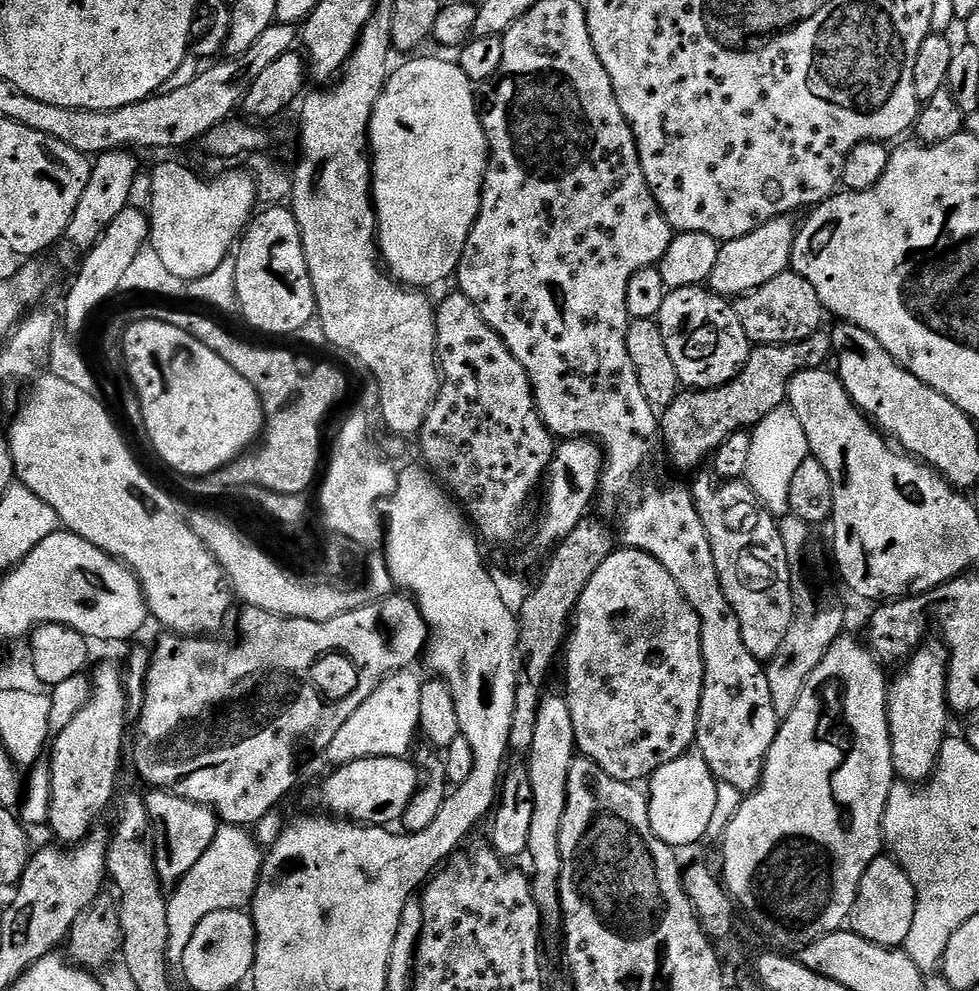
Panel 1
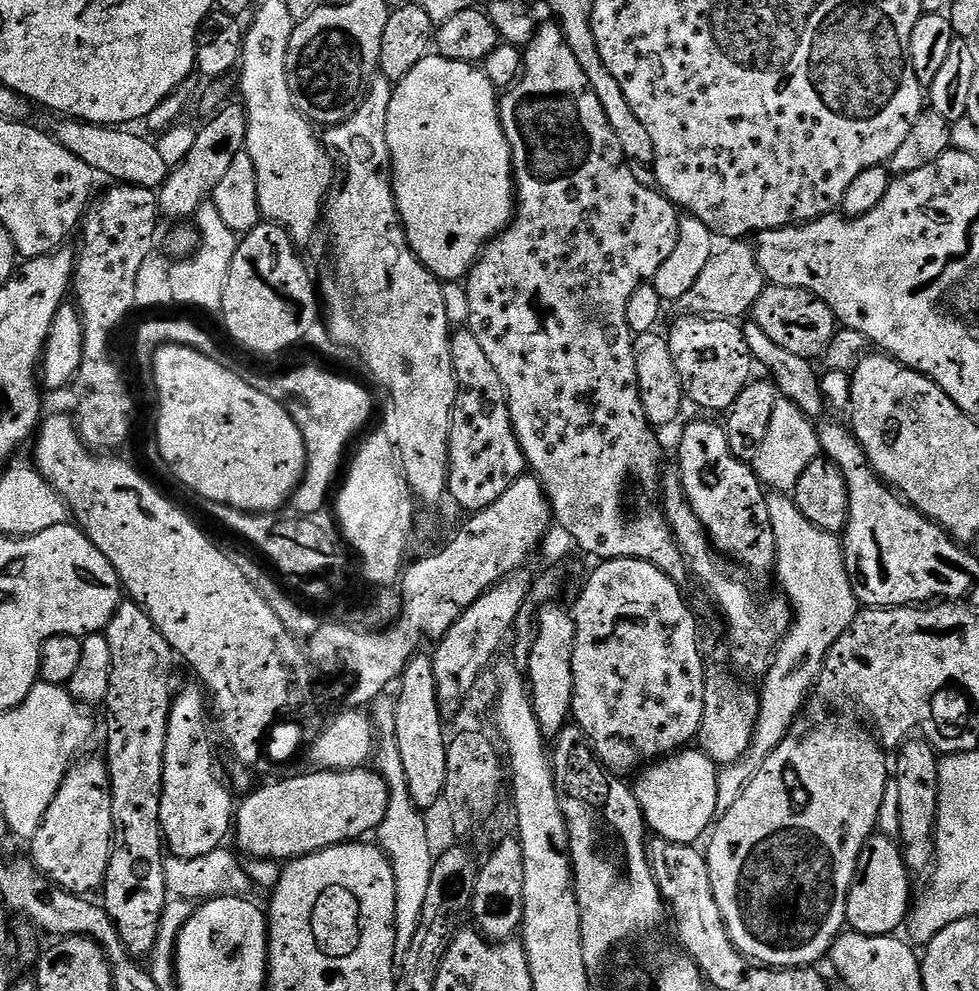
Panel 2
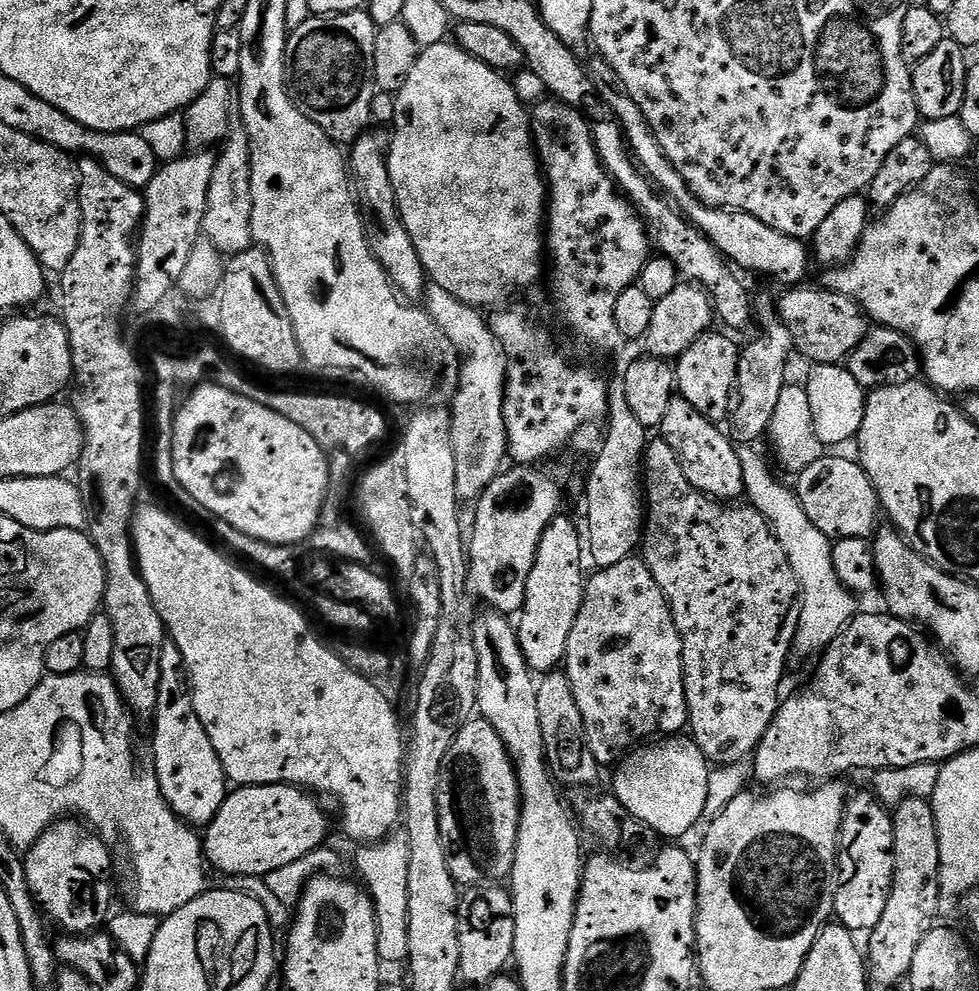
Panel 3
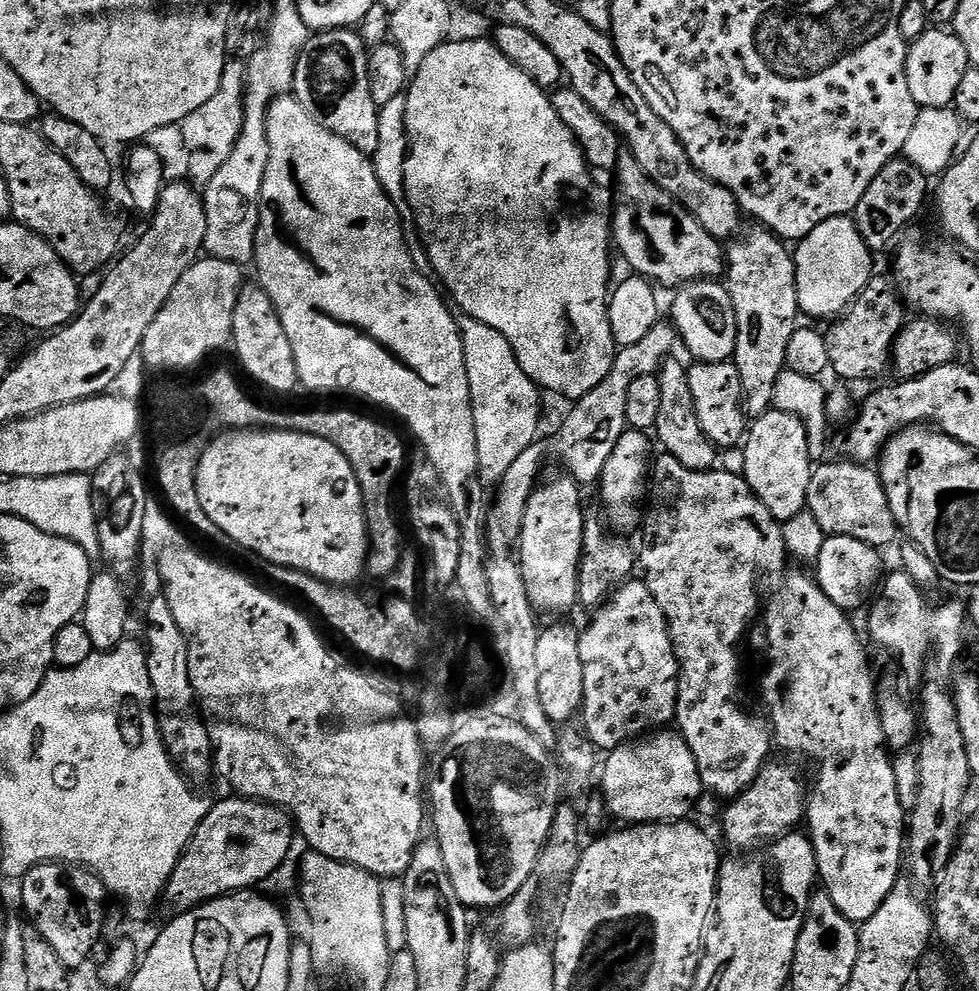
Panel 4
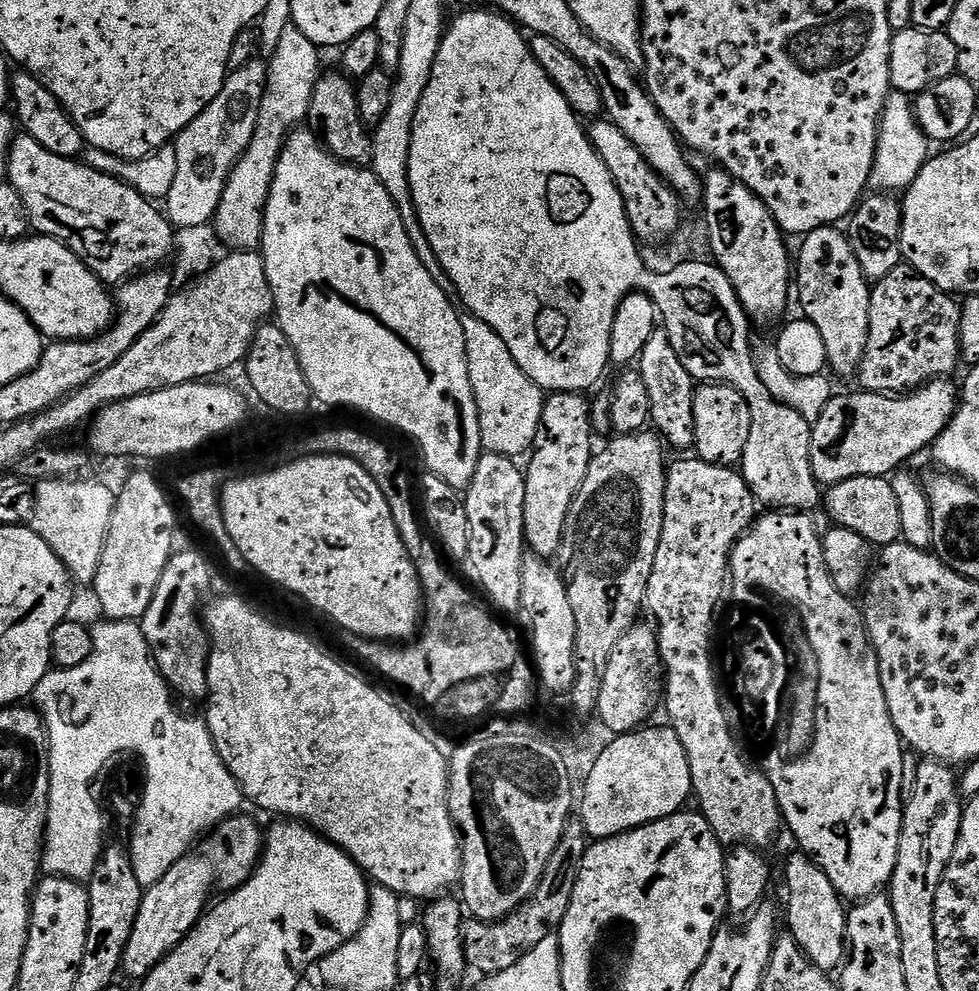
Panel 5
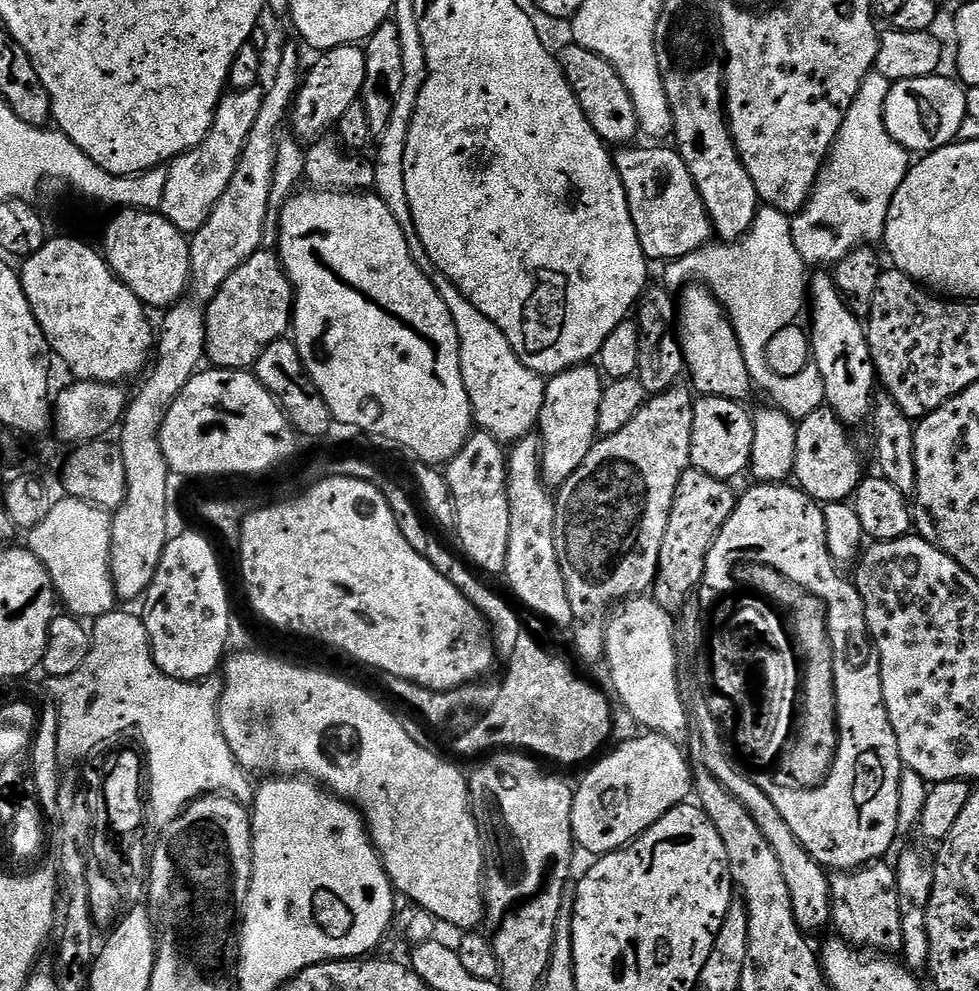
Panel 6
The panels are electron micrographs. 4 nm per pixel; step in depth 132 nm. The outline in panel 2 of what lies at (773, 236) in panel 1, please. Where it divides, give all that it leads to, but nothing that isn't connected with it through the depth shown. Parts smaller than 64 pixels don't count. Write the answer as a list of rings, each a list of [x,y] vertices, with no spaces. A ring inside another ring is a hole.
[[[728,242],[724,249],[713,252],[706,263],[706,268],[694,282],[694,286],[686,291],[684,297],[678,301],[679,311],[694,316],[712,318],[747,317],[751,313],[754,302],[762,294],[766,286],[763,274],[756,261],[756,250],[748,242]]]

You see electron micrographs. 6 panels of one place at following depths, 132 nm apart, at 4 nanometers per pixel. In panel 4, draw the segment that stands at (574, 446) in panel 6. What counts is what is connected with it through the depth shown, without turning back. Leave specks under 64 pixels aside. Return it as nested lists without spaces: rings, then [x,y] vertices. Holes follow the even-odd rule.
[[[567,474],[559,475],[553,480],[545,479],[532,491],[518,529],[518,567],[528,602],[540,614],[564,612],[567,608],[575,609],[578,604],[576,590],[580,581],[580,550],[584,545],[586,512],[580,509],[581,485]]]

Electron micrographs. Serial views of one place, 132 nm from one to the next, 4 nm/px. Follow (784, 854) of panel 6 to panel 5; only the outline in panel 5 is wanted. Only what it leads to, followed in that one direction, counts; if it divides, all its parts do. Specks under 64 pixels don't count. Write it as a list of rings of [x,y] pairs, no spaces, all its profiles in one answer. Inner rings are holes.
[[[799,855],[790,857],[784,864],[784,880],[788,883],[787,931],[798,942],[806,958],[814,962],[814,966],[825,970],[839,969],[846,959],[844,935],[848,913],[845,901],[811,856]]]

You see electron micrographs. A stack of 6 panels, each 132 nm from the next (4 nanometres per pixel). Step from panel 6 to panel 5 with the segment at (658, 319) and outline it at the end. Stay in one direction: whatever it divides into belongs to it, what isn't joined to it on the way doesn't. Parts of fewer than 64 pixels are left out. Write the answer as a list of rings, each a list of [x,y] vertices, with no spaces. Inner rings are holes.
[[[658,330],[650,338],[650,342],[646,342],[638,361],[638,371],[642,374],[642,382],[646,382],[646,391],[650,394],[651,423],[655,431],[669,445],[672,443],[676,448],[691,449],[696,442],[692,401],[694,381],[686,366],[682,366],[678,354],[674,354],[674,346],[670,346],[667,332]]]

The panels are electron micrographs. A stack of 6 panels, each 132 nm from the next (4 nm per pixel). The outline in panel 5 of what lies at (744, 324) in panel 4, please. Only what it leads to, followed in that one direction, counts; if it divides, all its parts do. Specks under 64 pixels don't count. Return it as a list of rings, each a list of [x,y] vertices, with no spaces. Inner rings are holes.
[[[723,168],[713,169],[702,176],[702,215],[709,230],[707,251],[712,254],[716,267],[730,280],[730,286],[734,286],[736,297],[749,317],[753,321],[772,320],[787,310],[790,281],[794,276],[794,264],[791,259],[788,261],[788,250],[784,246],[785,233],[776,225],[766,205],[747,186]]]

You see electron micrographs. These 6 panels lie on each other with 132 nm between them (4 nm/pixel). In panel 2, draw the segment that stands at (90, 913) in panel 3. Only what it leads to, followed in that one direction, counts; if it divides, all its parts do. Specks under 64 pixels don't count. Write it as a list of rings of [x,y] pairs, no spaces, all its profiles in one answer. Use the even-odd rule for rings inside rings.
[[[77,759],[69,768],[54,802],[44,815],[38,834],[30,841],[31,863],[53,884],[67,892],[92,894],[101,887],[112,853],[114,814],[112,813],[112,778],[107,763]]]

